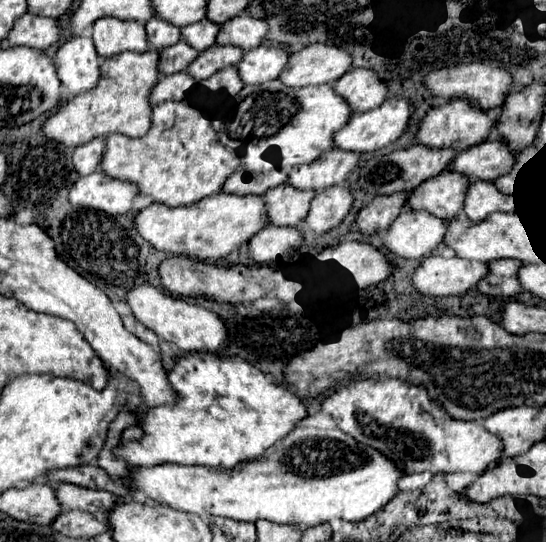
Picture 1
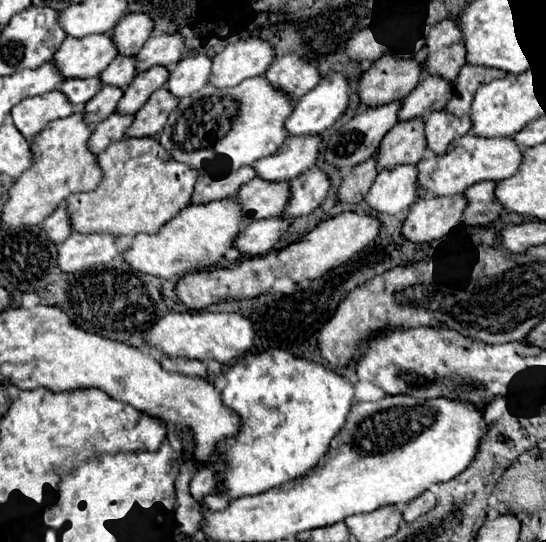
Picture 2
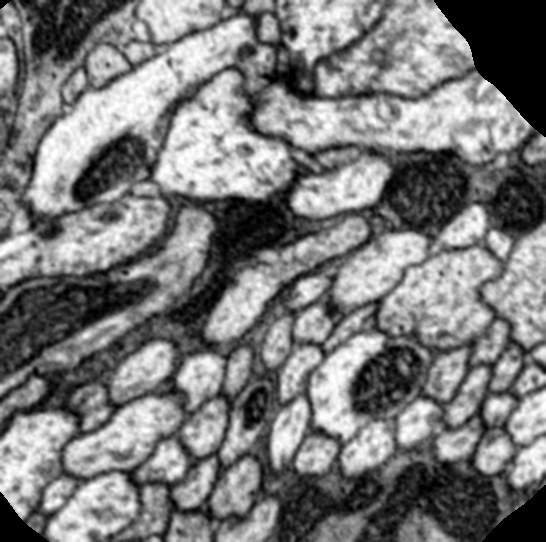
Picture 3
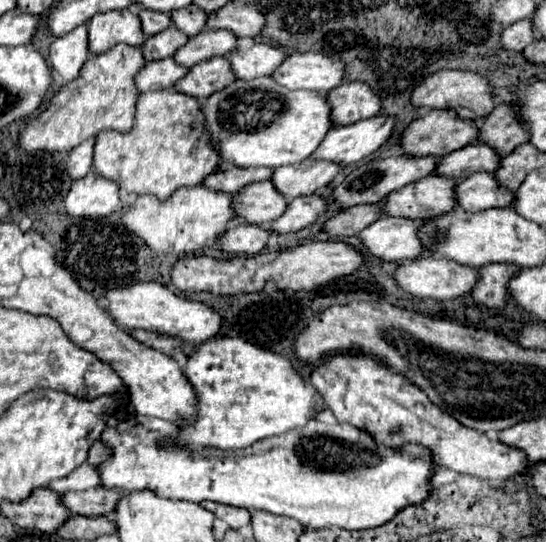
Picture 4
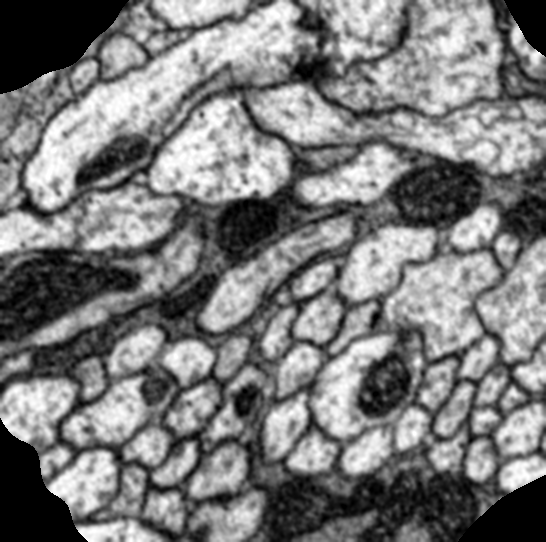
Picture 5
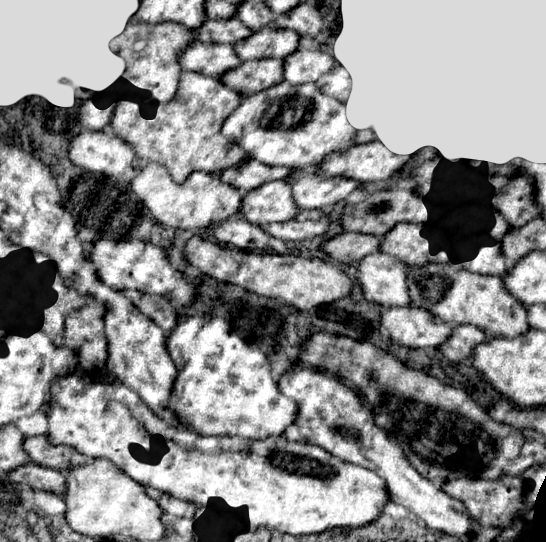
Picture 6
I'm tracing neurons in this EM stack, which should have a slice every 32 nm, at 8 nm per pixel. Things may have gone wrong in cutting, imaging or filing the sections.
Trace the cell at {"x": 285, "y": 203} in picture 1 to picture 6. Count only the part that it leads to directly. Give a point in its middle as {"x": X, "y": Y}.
{"x": 261, "y": 206}

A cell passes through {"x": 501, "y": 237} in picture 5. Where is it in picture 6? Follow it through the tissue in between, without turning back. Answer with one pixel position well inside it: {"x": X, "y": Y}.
{"x": 96, "y": 115}

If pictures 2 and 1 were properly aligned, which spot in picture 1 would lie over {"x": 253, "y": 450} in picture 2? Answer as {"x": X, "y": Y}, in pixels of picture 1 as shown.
{"x": 192, "y": 429}

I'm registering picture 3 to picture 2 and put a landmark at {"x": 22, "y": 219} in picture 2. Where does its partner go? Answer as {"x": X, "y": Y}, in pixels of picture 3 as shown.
{"x": 532, "y": 241}

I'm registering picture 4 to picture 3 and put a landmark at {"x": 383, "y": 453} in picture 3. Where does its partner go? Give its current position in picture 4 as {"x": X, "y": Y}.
{"x": 307, "y": 58}

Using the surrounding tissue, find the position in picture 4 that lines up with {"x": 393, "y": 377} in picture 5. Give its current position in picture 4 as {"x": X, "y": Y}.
{"x": 231, "y": 112}

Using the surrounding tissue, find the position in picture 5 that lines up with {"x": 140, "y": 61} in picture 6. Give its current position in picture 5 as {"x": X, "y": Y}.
{"x": 520, "y": 305}

